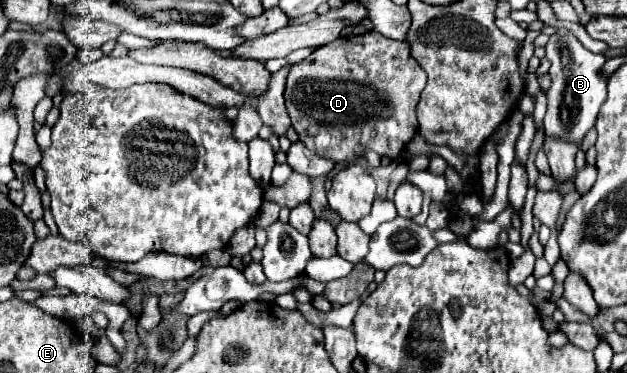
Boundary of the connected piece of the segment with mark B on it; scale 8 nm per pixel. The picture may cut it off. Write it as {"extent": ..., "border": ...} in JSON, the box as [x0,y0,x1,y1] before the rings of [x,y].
{"extent":[545,28,607,146],"border":[[[559,28],[545,46],[547,58],[551,60],[551,88],[547,92],[547,116],[545,136],[557,136],[581,146],[585,134],[595,126],[597,112],[607,98],[607,78],[601,74],[605,56],[589,52],[569,30]]]}

